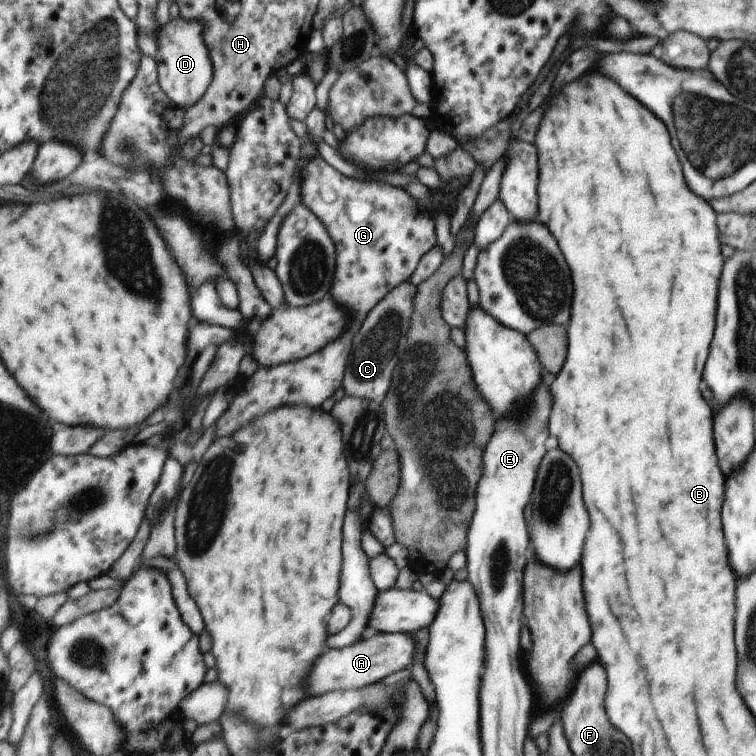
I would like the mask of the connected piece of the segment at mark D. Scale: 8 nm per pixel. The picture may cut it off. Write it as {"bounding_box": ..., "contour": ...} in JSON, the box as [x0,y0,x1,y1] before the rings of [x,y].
{"bounding_box":[154,16,214,110],"contour":[[[181,16],[170,18],[158,30],[158,51],[154,59],[158,64],[160,84],[171,100],[185,110],[205,95],[214,79],[214,63],[205,42],[205,30],[200,20],[187,20]]]}

